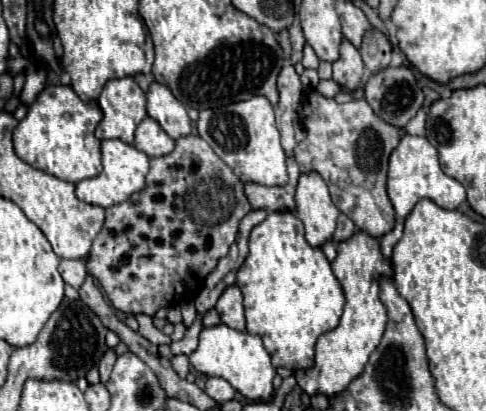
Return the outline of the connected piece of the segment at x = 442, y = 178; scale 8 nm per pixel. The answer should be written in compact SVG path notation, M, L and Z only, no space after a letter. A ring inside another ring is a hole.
M405 134L399 146L391 152L387 194L399 218L405 218L413 210L413 206L423 198L435 200L435 204L439 204L441 208L451 208L451 210L459 208L467 200L465 186L441 170L437 148L431 146L425 136L411 136L411 134Z

